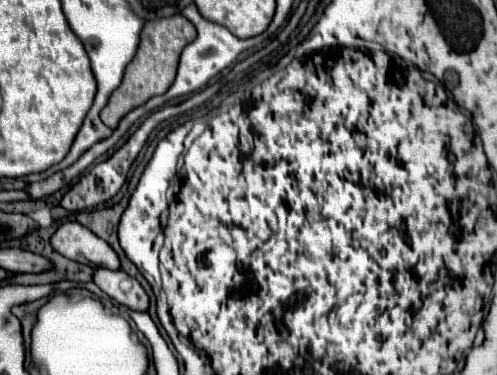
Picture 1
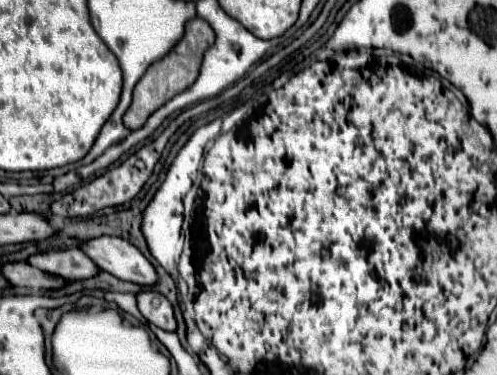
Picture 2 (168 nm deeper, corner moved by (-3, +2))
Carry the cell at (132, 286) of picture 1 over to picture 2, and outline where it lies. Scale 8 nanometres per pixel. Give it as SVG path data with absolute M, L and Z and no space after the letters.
M147 289L137 295L137 303L139 303L141 315L149 323L153 323L165 331L171 331L171 333L177 331L177 319L173 313L173 305L161 293Z

